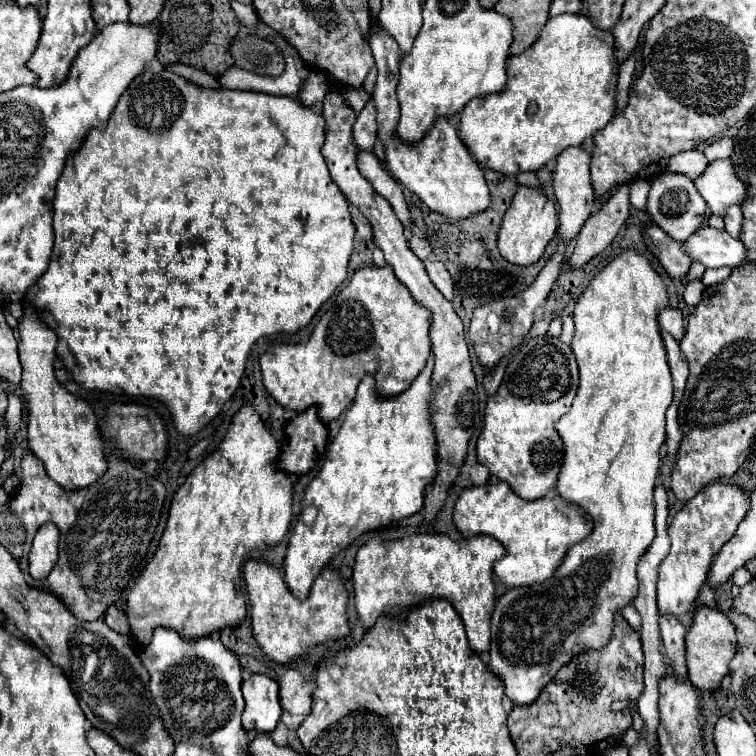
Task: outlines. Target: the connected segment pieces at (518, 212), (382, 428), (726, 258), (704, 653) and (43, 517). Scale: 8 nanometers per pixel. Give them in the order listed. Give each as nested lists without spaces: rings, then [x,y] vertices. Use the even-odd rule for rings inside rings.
[[[520,186],[508,212],[504,214],[504,222],[498,232],[498,252],[508,262],[518,266],[536,264],[542,258],[548,242],[554,238],[556,228],[558,228],[558,218],[556,218],[554,202],[548,200],[540,190]]]
[[[434,356],[428,358],[416,382],[396,398],[376,396],[372,376],[364,376],[358,384],[358,394],[342,416],[340,432],[326,450],[320,472],[306,488],[301,514],[288,542],[284,580],[294,598],[306,600],[322,568],[360,534],[400,522],[422,508],[424,488],[436,474],[432,422],[428,420],[432,366]]]
[[[706,224],[682,246],[692,262],[700,262],[706,268],[734,268],[746,260],[746,248],[738,238],[732,238],[726,230]]]
[[[700,606],[694,614],[694,622],[686,634],[686,662],[688,662],[688,678],[694,688],[702,692],[712,692],[720,688],[720,682],[726,674],[730,674],[730,660],[736,654],[736,632],[732,622],[718,610]]]
[[[32,452],[22,458],[20,474],[22,484],[12,496],[12,512],[24,522],[28,532],[24,554],[18,560],[26,582],[32,588],[58,596],[76,618],[100,620],[110,604],[122,600],[122,594],[130,588],[134,574],[146,558],[166,498],[164,484],[144,474],[136,462],[120,458],[108,458],[108,472],[88,490],[78,492],[64,492],[64,488],[54,484],[46,476],[44,464]],[[46,522],[54,522],[60,530],[60,556],[52,574],[44,582],[36,582],[28,576],[28,550],[34,532]]]

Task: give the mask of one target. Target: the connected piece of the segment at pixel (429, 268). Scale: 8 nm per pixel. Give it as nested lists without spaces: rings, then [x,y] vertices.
[[[426,262],[426,272],[428,272],[428,278],[432,280],[432,284],[444,294],[444,298],[452,300],[454,284],[452,284],[452,278],[450,278],[448,270],[444,268],[444,264],[442,262]]]

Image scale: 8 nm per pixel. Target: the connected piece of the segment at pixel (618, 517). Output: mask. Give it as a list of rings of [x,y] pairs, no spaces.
[[[626,250],[622,252],[616,260],[612,260],[592,282],[590,286],[582,292],[582,296],[578,298],[576,306],[574,306],[574,324],[576,324],[576,332],[574,332],[574,340],[572,340],[572,352],[574,358],[578,362],[578,370],[580,370],[580,384],[578,384],[578,392],[574,398],[574,406],[568,414],[564,414],[556,424],[556,432],[560,434],[562,442],[564,442],[564,458],[562,458],[562,466],[560,466],[560,474],[556,480],[556,490],[558,494],[566,500],[572,502],[576,506],[580,506],[590,518],[592,518],[592,534],[574,544],[568,550],[568,556],[562,560],[562,564],[556,568],[554,576],[544,582],[544,584],[532,584],[532,586],[520,586],[520,588],[510,588],[506,590],[494,606],[492,618],[490,618],[490,632],[492,632],[492,644],[490,644],[490,670],[492,674],[500,676],[504,680],[504,692],[506,696],[518,704],[518,706],[526,706],[532,704],[540,692],[544,690],[544,686],[554,680],[556,672],[566,666],[574,656],[578,656],[580,652],[588,652],[588,650],[602,650],[610,636],[612,636],[612,628],[614,628],[614,614],[620,612],[624,606],[628,606],[636,592],[638,592],[638,580],[636,580],[636,564],[640,560],[640,556],[646,552],[646,548],[650,548],[652,540],[654,540],[654,486],[656,486],[656,478],[658,478],[658,470],[660,470],[660,448],[666,440],[666,420],[664,414],[672,402],[672,376],[670,376],[670,368],[666,362],[666,352],[664,352],[664,342],[660,336],[660,324],[658,324],[658,312],[662,308],[668,306],[668,292],[664,282],[660,280],[660,276],[656,274],[656,270],[650,266],[650,262],[634,252],[634,250]]]

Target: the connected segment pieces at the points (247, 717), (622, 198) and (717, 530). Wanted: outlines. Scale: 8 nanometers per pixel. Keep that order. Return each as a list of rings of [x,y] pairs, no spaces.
[[[252,674],[242,682],[244,694],[244,714],[242,726],[248,732],[270,734],[282,714],[278,684],[266,674]]]
[[[630,184],[620,186],[618,192],[610,196],[608,202],[594,216],[586,220],[580,234],[576,236],[576,246],[568,258],[568,268],[582,268],[612,244],[630,214],[628,192]]]
[[[712,482],[704,486],[692,500],[684,504],[684,508],[674,516],[668,526],[670,536],[670,554],[660,564],[660,576],[656,584],[658,592],[658,608],[660,614],[674,614],[678,620],[690,616],[694,608],[694,598],[698,596],[702,584],[706,582],[708,568],[716,552],[732,538],[736,526],[750,510],[750,496],[738,484],[728,482]]]

